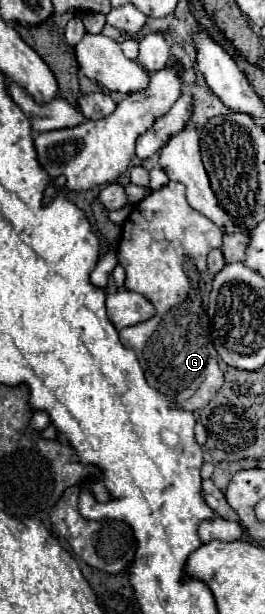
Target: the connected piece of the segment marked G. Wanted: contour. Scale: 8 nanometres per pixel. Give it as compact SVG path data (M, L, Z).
M168 182L164 188L150 192L144 200L134 204L130 218L122 226L122 238L118 244L118 262L126 270L124 286L142 294L156 310L150 320L118 330L120 342L124 348L136 352L146 382L160 394L168 396L174 408L190 412L202 410L224 384L224 374L216 360L218 352L210 340L210 322L206 316L208 292L212 290L212 276L206 268L206 256L212 248L220 248L220 244L222 230L188 204L186 188L180 182Z

